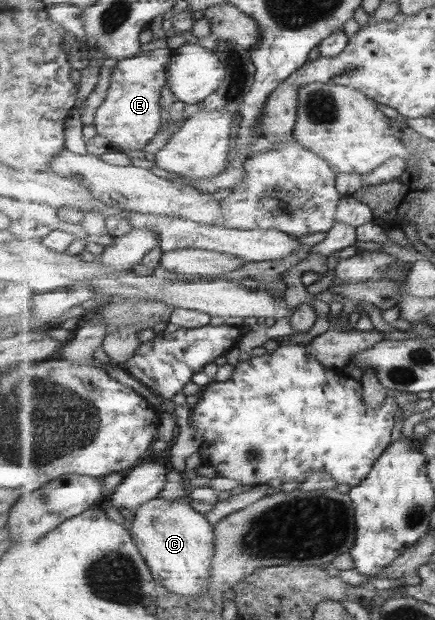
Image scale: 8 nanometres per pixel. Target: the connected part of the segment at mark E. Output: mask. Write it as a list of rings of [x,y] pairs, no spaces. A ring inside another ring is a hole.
[[[172,45],[117,62],[107,96],[97,109],[94,118],[98,135],[108,139],[108,150],[142,151],[152,141],[152,137],[162,129],[161,91],[167,84],[165,69],[169,65],[171,55]]]

